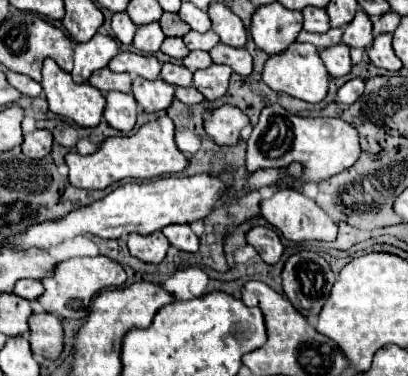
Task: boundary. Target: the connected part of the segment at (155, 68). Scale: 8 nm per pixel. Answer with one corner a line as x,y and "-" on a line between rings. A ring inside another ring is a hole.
122,51
110,61
108,69
114,73
130,73
130,75
138,75
142,79
154,81
154,79
158,79
160,63
152,55
138,55
138,53

